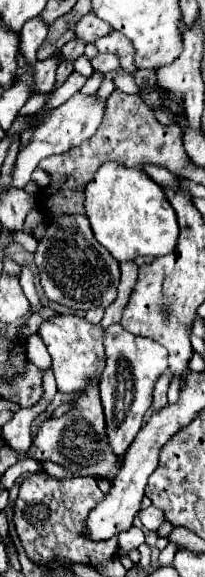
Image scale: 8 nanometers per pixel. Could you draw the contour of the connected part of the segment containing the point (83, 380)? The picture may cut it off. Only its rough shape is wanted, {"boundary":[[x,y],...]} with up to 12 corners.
{"boundary":[[53,315],[37,335],[61,393],[103,371],[103,327]]}

